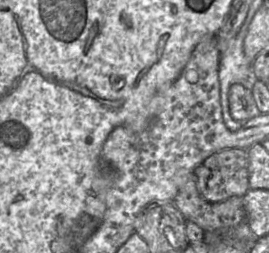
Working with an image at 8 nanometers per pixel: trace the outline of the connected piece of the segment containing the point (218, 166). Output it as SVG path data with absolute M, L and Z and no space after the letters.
M242 148L221 150L199 165L195 176L197 187L208 202L244 197L249 190L248 151Z

